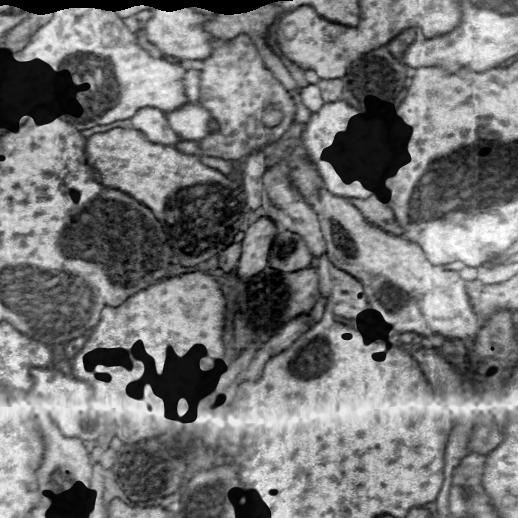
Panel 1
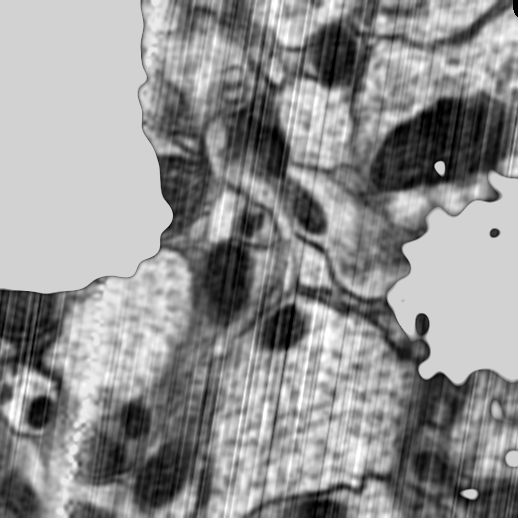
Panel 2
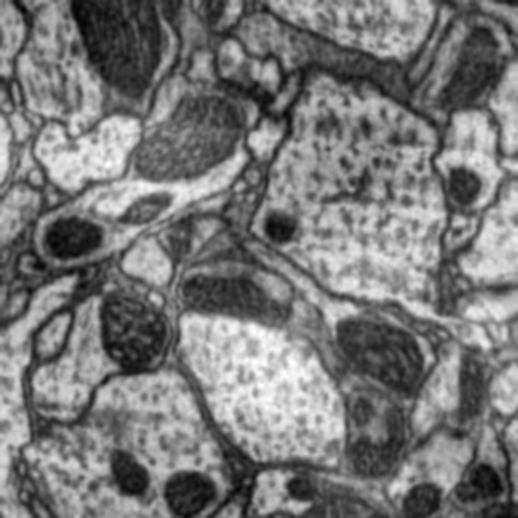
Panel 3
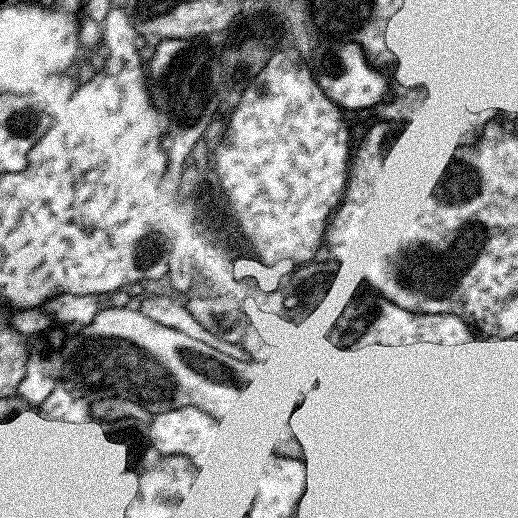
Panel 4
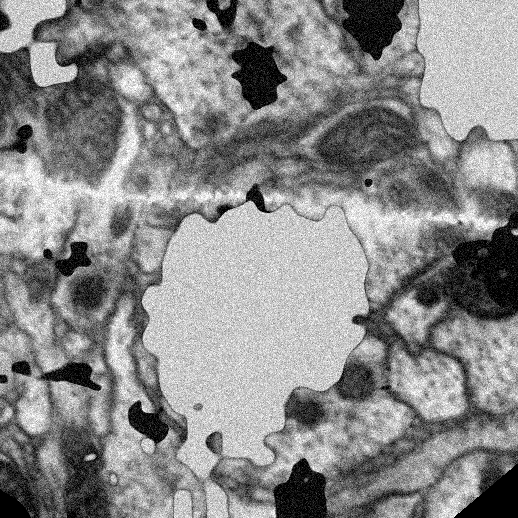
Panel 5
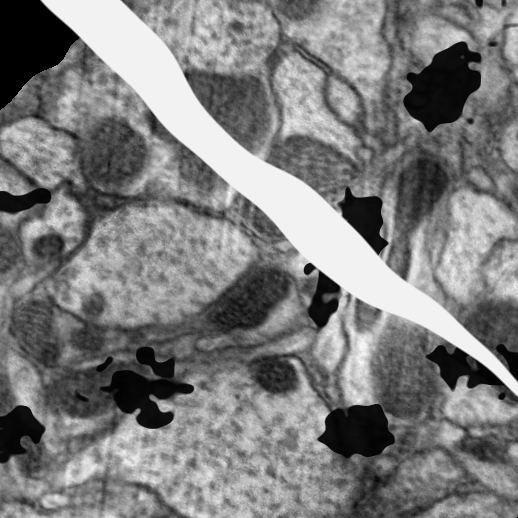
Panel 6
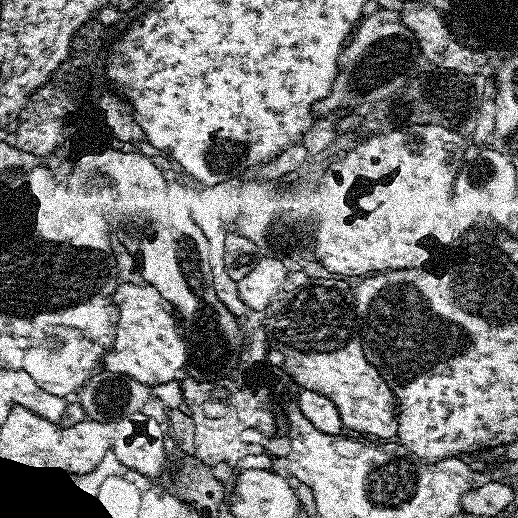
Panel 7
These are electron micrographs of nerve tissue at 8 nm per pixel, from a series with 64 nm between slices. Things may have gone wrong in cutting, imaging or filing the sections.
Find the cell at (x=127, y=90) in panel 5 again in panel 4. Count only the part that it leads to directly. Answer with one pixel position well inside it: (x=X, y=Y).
(x=66, y=310)

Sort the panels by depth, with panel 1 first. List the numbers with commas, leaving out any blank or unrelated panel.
1, 2, 7, 6, 4, 3, 5

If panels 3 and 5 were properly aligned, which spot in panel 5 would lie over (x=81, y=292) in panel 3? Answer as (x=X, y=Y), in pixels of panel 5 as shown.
(x=137, y=318)

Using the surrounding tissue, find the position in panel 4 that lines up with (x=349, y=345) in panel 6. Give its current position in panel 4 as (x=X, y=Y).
(x=158, y=328)

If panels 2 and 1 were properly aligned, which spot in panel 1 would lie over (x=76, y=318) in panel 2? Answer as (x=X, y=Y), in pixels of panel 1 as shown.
(x=110, y=324)

